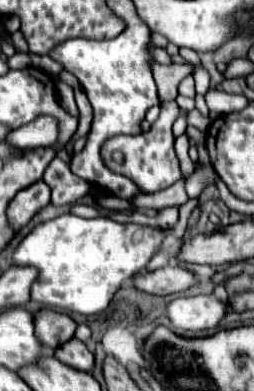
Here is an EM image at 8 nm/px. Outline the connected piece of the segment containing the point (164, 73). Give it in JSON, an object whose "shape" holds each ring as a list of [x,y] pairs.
{"shape":[[[171,63],[171,65],[153,65],[153,77],[159,87],[161,103],[177,97],[177,85],[183,77],[193,74],[195,67],[189,64]]]}

